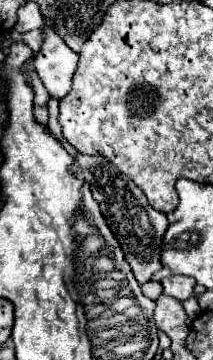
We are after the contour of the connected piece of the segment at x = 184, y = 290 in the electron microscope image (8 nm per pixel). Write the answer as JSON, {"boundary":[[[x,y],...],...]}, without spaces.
{"boundary":[[[172,275],[160,281],[164,287],[164,295],[176,297],[178,301],[186,301],[192,295],[192,287],[196,285],[194,279],[188,279],[184,275]]]}

